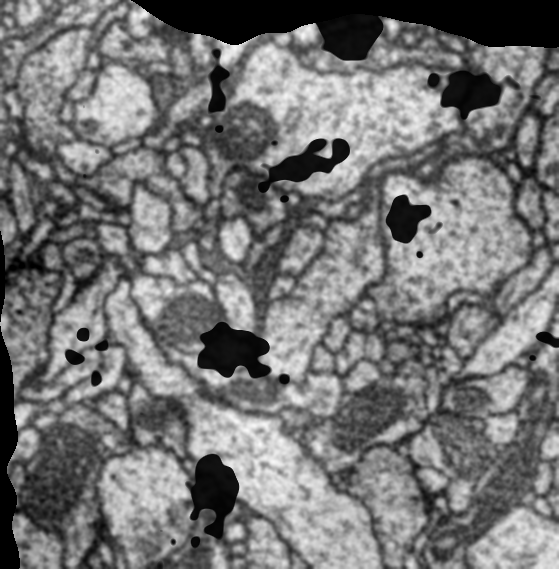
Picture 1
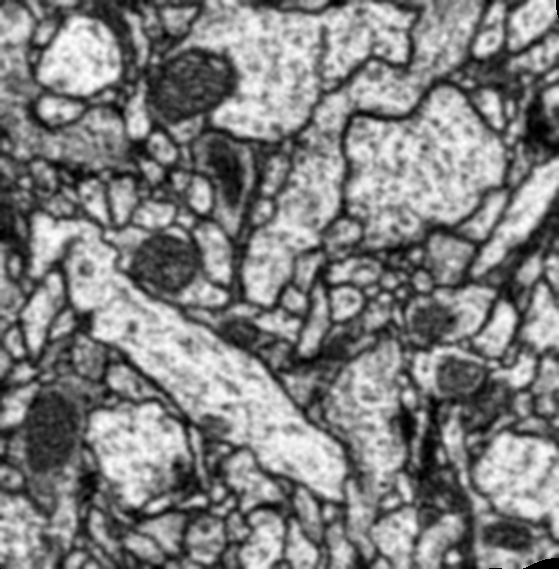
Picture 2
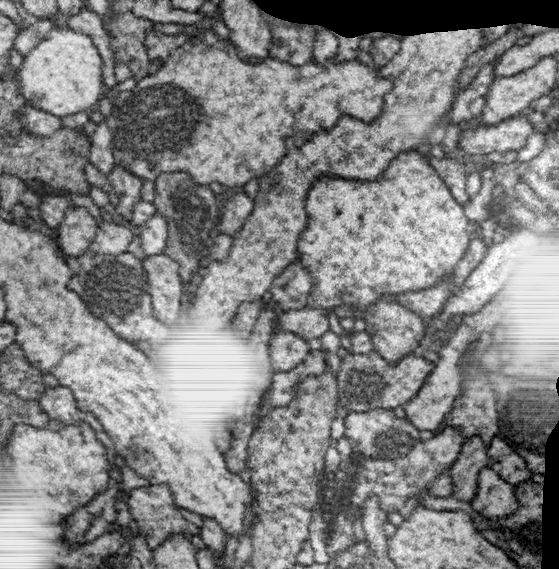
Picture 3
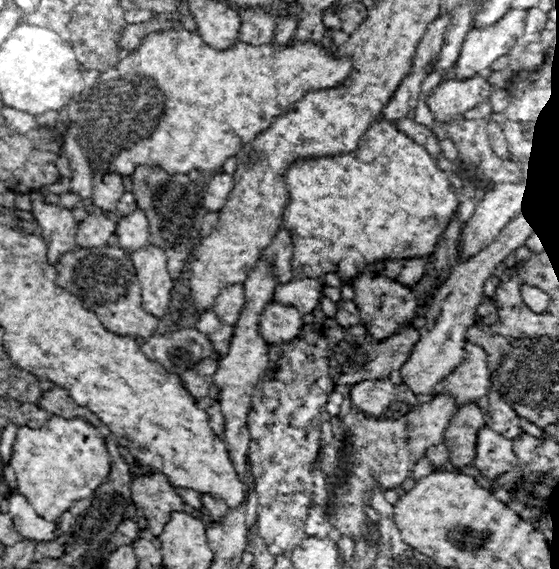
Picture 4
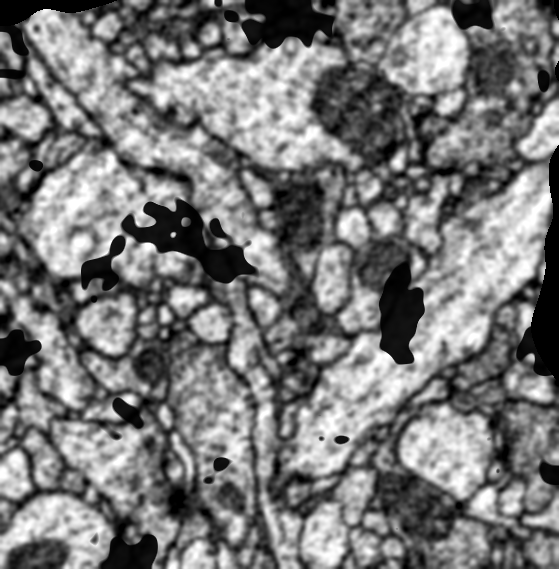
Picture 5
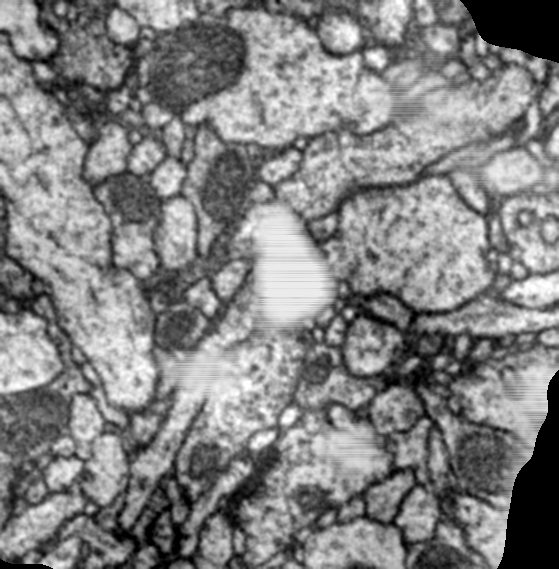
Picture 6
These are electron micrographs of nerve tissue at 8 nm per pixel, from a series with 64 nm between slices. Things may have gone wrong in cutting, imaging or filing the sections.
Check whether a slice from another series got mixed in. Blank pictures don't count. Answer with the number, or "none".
none

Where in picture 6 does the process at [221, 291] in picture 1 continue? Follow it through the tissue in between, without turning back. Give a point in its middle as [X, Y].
[175, 235]

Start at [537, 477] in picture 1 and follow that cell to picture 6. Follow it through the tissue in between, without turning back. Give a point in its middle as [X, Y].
[356, 508]

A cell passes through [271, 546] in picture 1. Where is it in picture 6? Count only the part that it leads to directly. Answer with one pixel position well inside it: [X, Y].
[86, 422]

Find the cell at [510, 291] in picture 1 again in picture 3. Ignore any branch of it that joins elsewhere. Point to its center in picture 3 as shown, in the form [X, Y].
[427, 304]

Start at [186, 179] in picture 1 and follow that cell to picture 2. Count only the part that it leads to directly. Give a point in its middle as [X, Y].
[159, 146]

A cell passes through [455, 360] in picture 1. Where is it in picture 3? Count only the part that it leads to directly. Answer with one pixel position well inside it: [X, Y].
[362, 344]

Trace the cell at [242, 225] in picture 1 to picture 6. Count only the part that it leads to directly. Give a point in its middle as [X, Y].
[168, 178]

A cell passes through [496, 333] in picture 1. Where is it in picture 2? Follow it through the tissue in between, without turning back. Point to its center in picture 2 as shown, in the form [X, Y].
[535, 199]

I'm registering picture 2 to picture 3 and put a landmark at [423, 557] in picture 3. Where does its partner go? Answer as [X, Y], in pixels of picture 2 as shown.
[510, 485]

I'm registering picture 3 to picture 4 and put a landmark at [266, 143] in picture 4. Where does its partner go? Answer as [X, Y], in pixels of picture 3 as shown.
[292, 166]

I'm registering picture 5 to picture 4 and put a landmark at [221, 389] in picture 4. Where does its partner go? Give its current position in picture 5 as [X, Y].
[277, 387]

